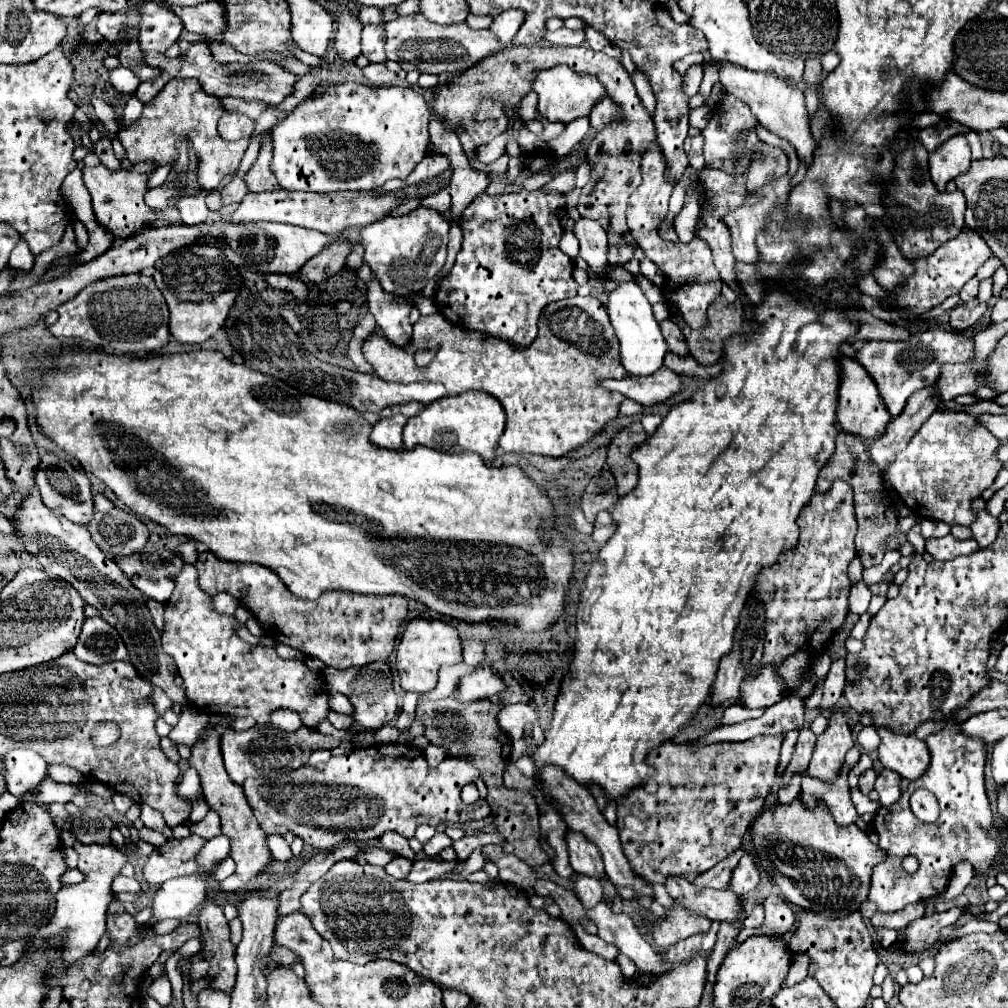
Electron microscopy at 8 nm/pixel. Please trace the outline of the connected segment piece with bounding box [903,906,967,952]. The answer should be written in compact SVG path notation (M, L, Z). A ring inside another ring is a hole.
M951 908L947 912L935 912L933 916L923 916L915 922L911 922L903 934L905 934L905 950L909 952L921 952L925 948L931 948L935 942L939 942L939 930L945 926L955 924L963 914L967 914L967 908Z

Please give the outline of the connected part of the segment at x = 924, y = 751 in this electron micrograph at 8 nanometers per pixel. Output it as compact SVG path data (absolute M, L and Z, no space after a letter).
M878 727L881 744L877 748L881 766L901 774L901 778L917 780L929 766L929 748L915 736L899 736L891 730Z

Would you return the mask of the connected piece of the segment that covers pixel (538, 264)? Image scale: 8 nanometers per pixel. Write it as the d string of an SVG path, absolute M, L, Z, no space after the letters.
M521 190L521 192L515 192L515 194L499 194L499 196L489 196L489 194L479 194L461 214L461 230L463 230L463 244L461 244L461 250L457 254L457 262L451 270L451 274L447 278L441 280L437 292L435 292L435 302L437 302L437 310L453 324L459 324L459 326L465 326L469 330L475 330L475 332L481 332L485 336L495 336L507 344L519 344L519 346L527 346L535 340L537 336L537 320L539 320L539 314L541 310L553 302L553 300L563 300L563 298L571 298L577 294L577 282L573 280L573 260L563 254L559 250L559 240L561 240L561 232L563 232L563 226L559 224L559 214L565 210L565 194L561 192L543 192L543 190L535 190L535 192L527 192L527 190Z

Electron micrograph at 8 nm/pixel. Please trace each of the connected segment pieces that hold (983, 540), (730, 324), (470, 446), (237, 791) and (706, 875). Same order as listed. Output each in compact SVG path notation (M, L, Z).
M977 498L977 500L973 502L973 510L977 512L979 518L977 518L969 528L971 528L973 538L977 540L979 548L987 548L987 546L991 546L991 544L995 542L1001 524L999 524L999 520L997 520L995 516L991 516L989 512L985 512L985 502L983 502L983 498Z
M719 296L715 302L711 302L707 316L709 316L709 324L699 330L687 328L683 320L679 320L679 316L669 316L669 320L673 320L681 328L689 354L701 366L715 364L721 358L723 340L743 328L743 304L741 300L727 302Z
M463 392L463 396L445 396L423 408L417 416L409 418L403 440L407 450L419 446L427 446L439 452L475 452L483 458L483 462L491 464L495 458L495 446L499 436L503 434L503 408L499 400L487 396L483 392Z
M209 728L205 732L205 740L197 740L197 744L191 748L191 760L189 764L199 772L201 776L201 788L203 788L203 796L205 796L205 802L209 804L211 810L215 810L221 818L221 832L225 836L231 838L233 846L231 846L231 858L235 860L237 864L237 870L233 876L229 876L227 880L219 882L213 890L215 892L245 892L245 884L249 884L251 878L255 878L261 870L265 870L273 858L271 858L271 852L267 848L267 840L265 840L265 832L259 828L255 816L253 816L253 810L251 806L247 804L245 800L245 794L243 794L243 788L235 782L231 782L231 778L227 776L225 772L225 766L223 766L223 756L221 756L221 746L219 746L219 740L221 740L221 734L215 730L215 728Z
M739 848L735 854L731 854L731 858L725 858L723 862L719 862L713 870L703 872L699 878L695 878L695 882L693 882L695 888L727 888L731 870L737 866L741 856L743 856L743 848Z

